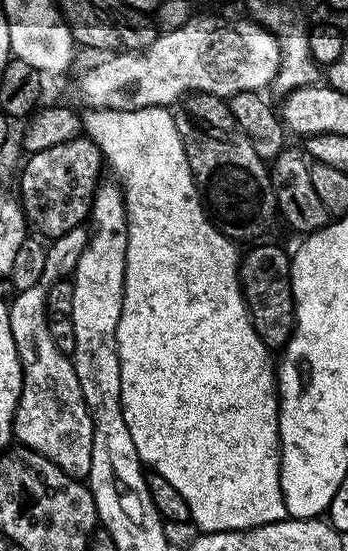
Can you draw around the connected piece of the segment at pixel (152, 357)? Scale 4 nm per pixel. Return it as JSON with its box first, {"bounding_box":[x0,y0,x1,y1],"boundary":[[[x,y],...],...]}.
{"bounding_box":[82,107,288,532],"boundary":[[[147,107],[137,111],[97,111],[88,109],[82,115],[82,127],[86,132],[87,138],[92,139],[99,145],[100,154],[112,166],[115,178],[120,184],[120,190],[124,193],[124,208],[128,214],[128,244],[126,245],[126,273],[124,274],[124,296],[122,297],[122,317],[118,317],[118,357],[122,365],[122,417],[126,417],[126,425],[130,428],[130,437],[134,441],[134,449],[138,449],[138,457],[145,468],[157,471],[163,482],[170,484],[176,490],[177,495],[181,495],[188,506],[188,514],[191,522],[200,526],[201,532],[210,531],[245,531],[251,527],[261,527],[267,523],[277,523],[278,520],[288,515],[288,510],[282,497],[282,485],[280,484],[280,396],[276,394],[276,368],[274,359],[270,356],[270,349],[258,337],[258,333],[252,324],[252,318],[248,312],[248,306],[244,300],[244,294],[240,288],[240,273],[238,270],[238,251],[236,255],[237,244],[229,239],[227,235],[222,234],[215,223],[212,222],[209,212],[204,206],[204,200],[200,197],[200,191],[196,187],[196,178],[192,175],[192,170],[188,164],[188,151],[184,138],[181,137],[180,131],[176,127],[176,115],[166,107]]]}

